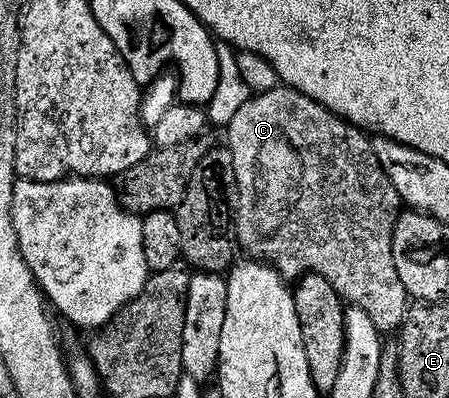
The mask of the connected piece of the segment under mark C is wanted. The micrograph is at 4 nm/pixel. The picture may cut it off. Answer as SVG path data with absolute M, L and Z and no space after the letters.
M279 85L263 95L254 95L232 117L228 128L230 134L229 150L234 153L234 168L236 169L236 181L238 182L238 205L234 212L234 224L238 230L238 245L243 252L247 251L251 260L265 263L267 267L274 268L283 279L297 281L306 275L319 275L334 285L336 293L347 304L356 305L368 313L372 319L372 325L383 333L397 332L406 320L406 313L412 306L412 300L404 285L400 281L400 273L396 273L396 260L392 257L392 237L394 226L398 220L404 204L402 198L396 193L396 185L384 173L380 161L374 152L371 136L360 127L353 127L339 115L333 115L324 105L312 101L312 97L304 97L304 93L292 90L291 87Z

